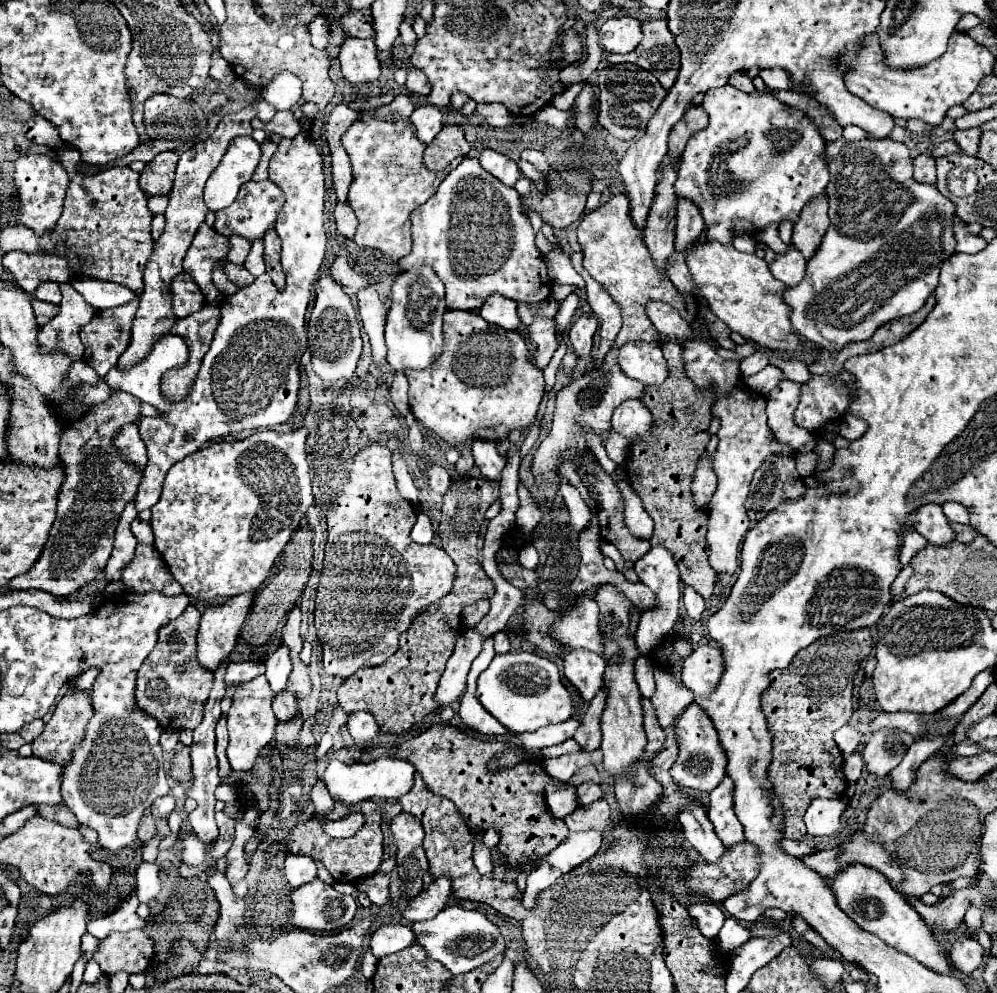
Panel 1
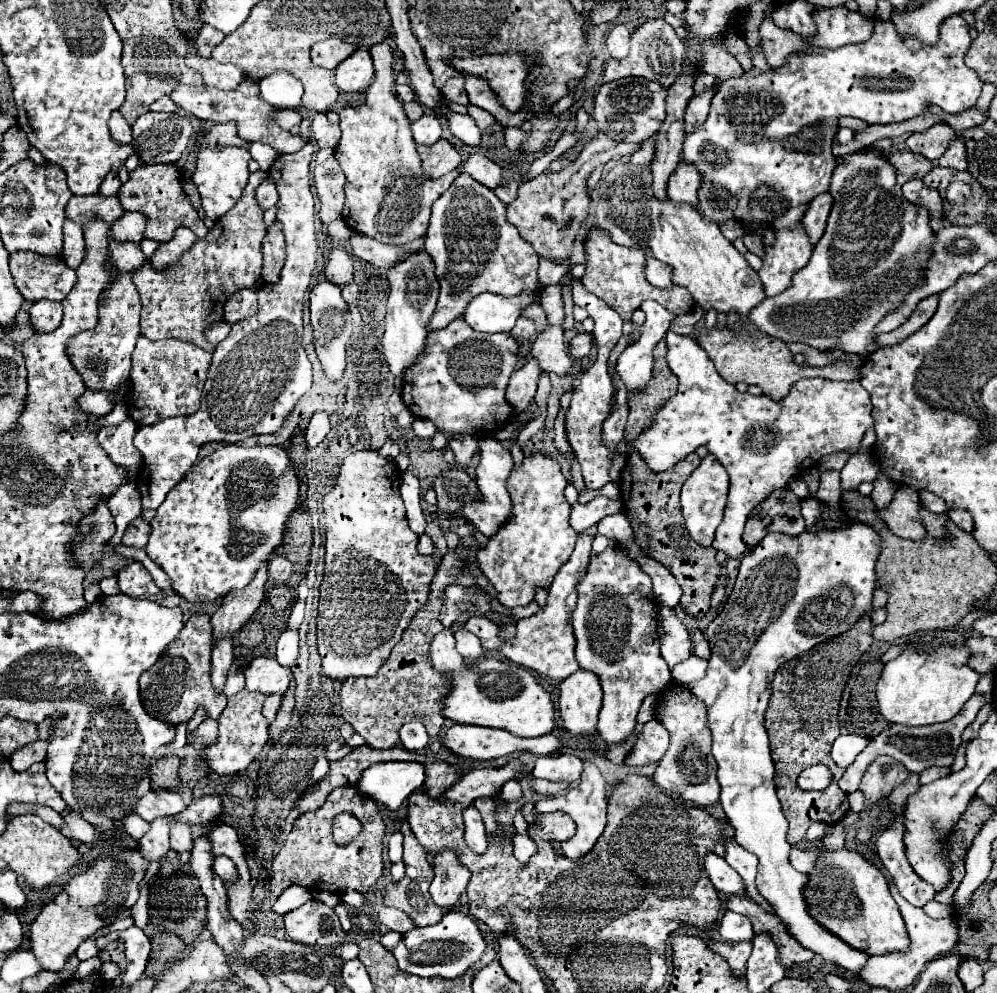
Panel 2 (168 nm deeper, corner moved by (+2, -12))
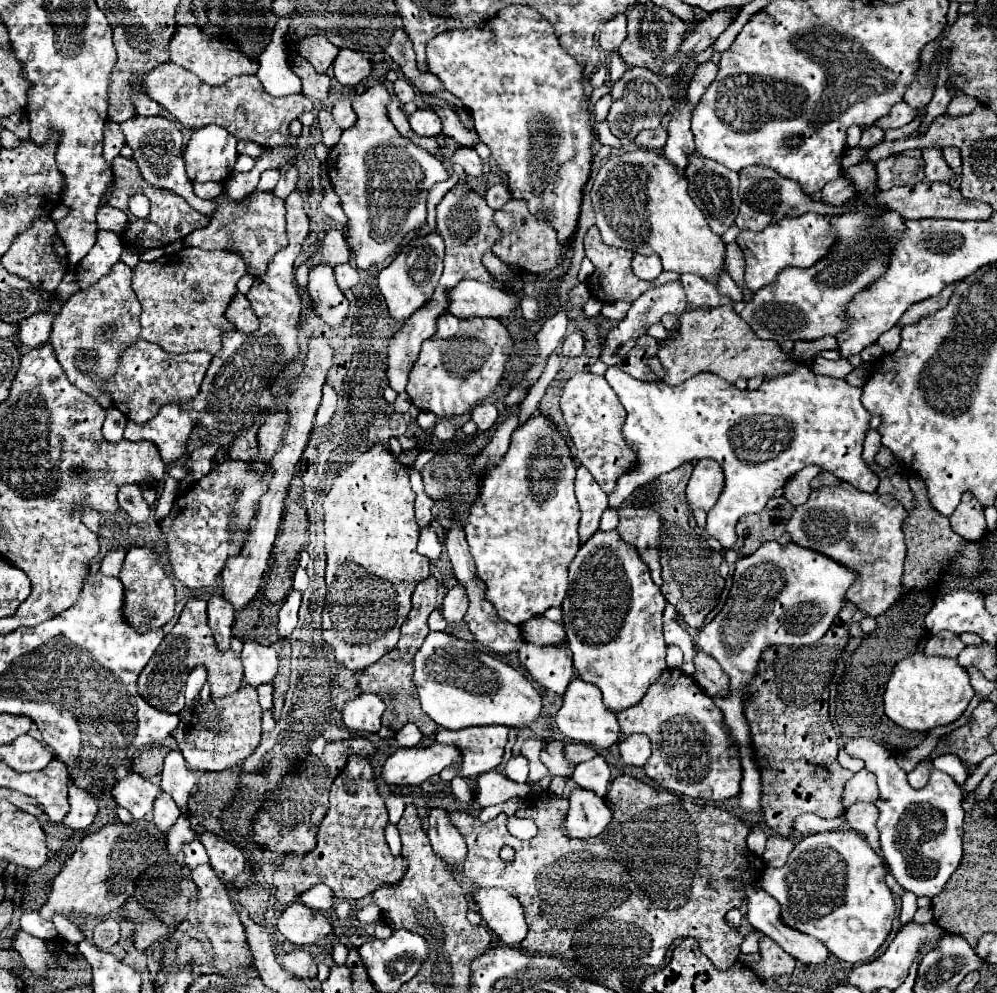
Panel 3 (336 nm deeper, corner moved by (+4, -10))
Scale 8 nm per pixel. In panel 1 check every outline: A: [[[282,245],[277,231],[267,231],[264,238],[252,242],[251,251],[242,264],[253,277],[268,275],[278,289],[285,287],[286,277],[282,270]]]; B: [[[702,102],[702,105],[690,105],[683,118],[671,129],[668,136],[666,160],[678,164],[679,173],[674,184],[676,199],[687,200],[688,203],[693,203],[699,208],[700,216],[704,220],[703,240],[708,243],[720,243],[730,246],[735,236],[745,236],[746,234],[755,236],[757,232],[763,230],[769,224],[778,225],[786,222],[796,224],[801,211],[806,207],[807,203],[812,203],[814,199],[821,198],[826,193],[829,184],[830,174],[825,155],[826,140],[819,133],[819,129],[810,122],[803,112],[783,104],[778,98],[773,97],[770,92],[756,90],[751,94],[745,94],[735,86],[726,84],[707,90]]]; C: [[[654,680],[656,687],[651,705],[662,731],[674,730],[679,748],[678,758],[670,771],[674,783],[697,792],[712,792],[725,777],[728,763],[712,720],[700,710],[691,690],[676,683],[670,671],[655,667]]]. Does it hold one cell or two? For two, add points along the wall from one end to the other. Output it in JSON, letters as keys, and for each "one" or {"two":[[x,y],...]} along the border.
{"A":{"two":[[262,239],[262,258],[265,273]]},"B":{"two":[[702,105],[708,123],[703,130],[697,131],[686,142],[678,164]]},"C":{"two":[[694,701],[677,717],[674,729]]}}

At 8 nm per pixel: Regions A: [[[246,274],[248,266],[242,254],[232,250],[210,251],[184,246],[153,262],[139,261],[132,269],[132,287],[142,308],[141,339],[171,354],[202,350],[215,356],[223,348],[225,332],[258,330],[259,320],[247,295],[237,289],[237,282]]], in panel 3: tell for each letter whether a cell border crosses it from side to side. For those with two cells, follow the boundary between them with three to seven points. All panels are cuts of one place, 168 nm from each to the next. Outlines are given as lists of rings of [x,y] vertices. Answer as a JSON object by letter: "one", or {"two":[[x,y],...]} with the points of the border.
{"A":{"two":[[237,291],[230,299],[224,311],[225,317],[235,328]]}}

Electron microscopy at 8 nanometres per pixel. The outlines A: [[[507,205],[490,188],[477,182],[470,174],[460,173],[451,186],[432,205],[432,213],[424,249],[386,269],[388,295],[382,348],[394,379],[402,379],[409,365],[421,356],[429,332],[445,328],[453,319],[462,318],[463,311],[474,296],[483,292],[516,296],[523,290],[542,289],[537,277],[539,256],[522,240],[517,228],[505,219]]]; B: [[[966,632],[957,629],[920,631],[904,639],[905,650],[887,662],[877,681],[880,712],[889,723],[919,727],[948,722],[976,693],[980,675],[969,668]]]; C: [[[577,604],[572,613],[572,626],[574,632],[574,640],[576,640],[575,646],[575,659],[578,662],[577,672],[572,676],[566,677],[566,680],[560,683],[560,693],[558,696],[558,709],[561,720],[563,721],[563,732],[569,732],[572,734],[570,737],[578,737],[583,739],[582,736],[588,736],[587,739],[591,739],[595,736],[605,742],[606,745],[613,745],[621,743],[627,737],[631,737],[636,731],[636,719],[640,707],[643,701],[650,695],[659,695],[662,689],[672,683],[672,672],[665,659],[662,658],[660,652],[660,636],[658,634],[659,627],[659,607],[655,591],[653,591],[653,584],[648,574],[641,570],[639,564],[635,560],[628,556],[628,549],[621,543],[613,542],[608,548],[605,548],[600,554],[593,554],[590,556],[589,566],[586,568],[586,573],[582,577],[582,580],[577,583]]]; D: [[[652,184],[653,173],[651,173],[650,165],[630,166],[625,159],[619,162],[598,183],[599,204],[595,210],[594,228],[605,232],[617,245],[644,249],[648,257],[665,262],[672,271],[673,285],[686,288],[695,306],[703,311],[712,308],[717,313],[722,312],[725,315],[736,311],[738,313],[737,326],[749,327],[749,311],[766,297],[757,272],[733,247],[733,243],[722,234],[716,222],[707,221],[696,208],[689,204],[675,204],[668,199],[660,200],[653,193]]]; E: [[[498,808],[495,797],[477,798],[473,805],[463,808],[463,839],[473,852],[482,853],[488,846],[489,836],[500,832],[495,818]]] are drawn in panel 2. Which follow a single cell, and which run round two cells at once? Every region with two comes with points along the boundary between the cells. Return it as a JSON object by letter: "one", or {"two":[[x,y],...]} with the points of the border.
{"A":{"two":[[423,250],[432,259],[439,285],[435,309],[426,323],[429,331]]},"B":"one","C":{"two":[[578,669],[591,671],[600,684],[602,693],[601,707],[597,715],[599,735]]},"D":"one","E":{"two":[[474,804],[474,807],[481,816],[485,831],[489,835]]}}

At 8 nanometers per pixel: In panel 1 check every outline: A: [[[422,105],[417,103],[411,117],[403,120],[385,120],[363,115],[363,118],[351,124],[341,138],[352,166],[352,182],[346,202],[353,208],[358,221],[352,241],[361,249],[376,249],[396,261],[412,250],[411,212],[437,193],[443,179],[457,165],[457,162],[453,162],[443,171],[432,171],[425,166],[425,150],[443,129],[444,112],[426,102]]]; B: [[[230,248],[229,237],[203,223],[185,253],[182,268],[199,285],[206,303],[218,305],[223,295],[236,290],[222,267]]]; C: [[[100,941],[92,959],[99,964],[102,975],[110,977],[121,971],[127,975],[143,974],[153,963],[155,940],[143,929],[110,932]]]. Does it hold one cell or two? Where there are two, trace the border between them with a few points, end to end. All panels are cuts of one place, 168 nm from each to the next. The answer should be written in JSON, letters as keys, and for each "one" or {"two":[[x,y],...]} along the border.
{"A":{"two":[[408,118],[411,130],[426,145]]},"B":{"two":[[222,262],[220,260],[212,268],[211,279],[212,283],[223,294]]},"C":"one"}

